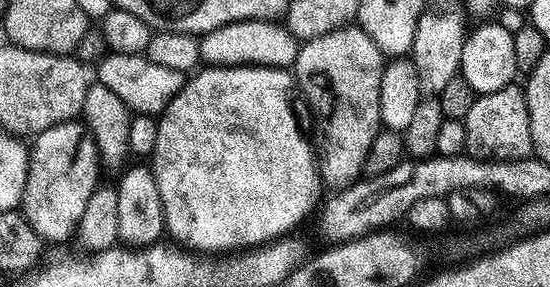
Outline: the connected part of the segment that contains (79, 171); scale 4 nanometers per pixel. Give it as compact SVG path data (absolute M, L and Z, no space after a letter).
M79 120L55 125L34 138L28 149L22 212L41 241L64 241L75 234L86 211L86 202L98 187L96 169L96 145Z

